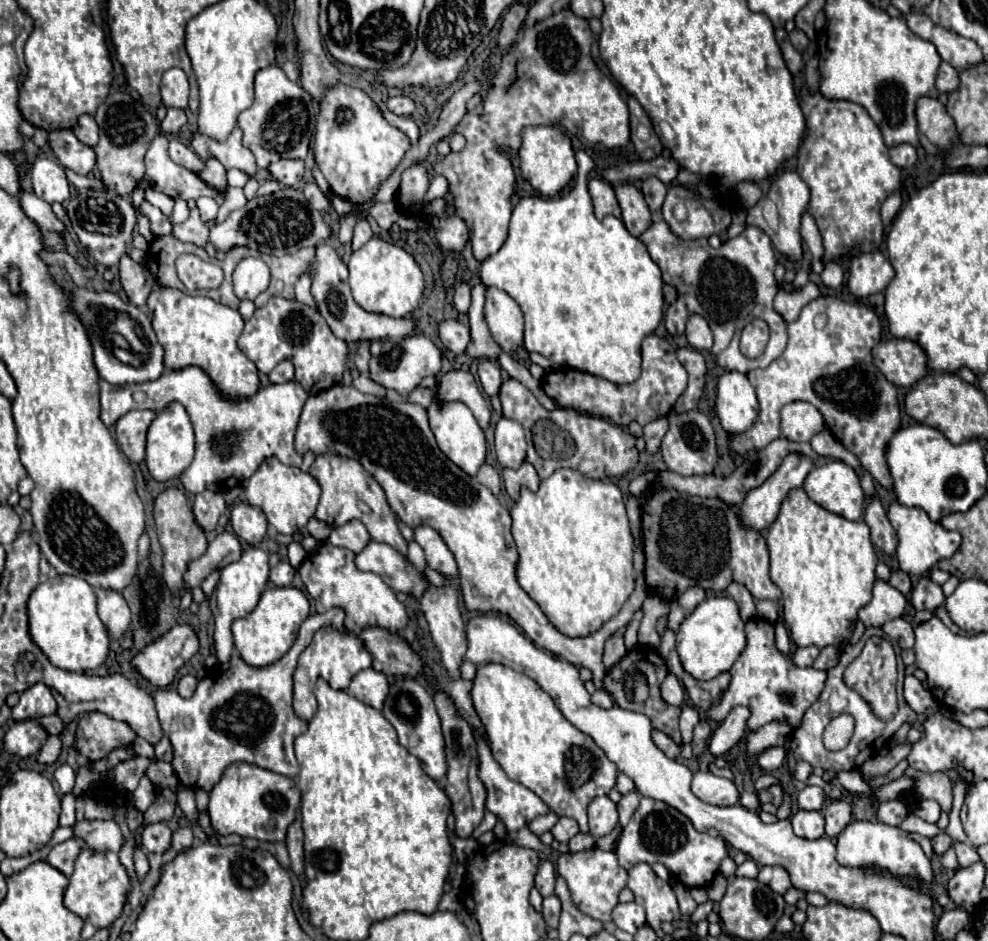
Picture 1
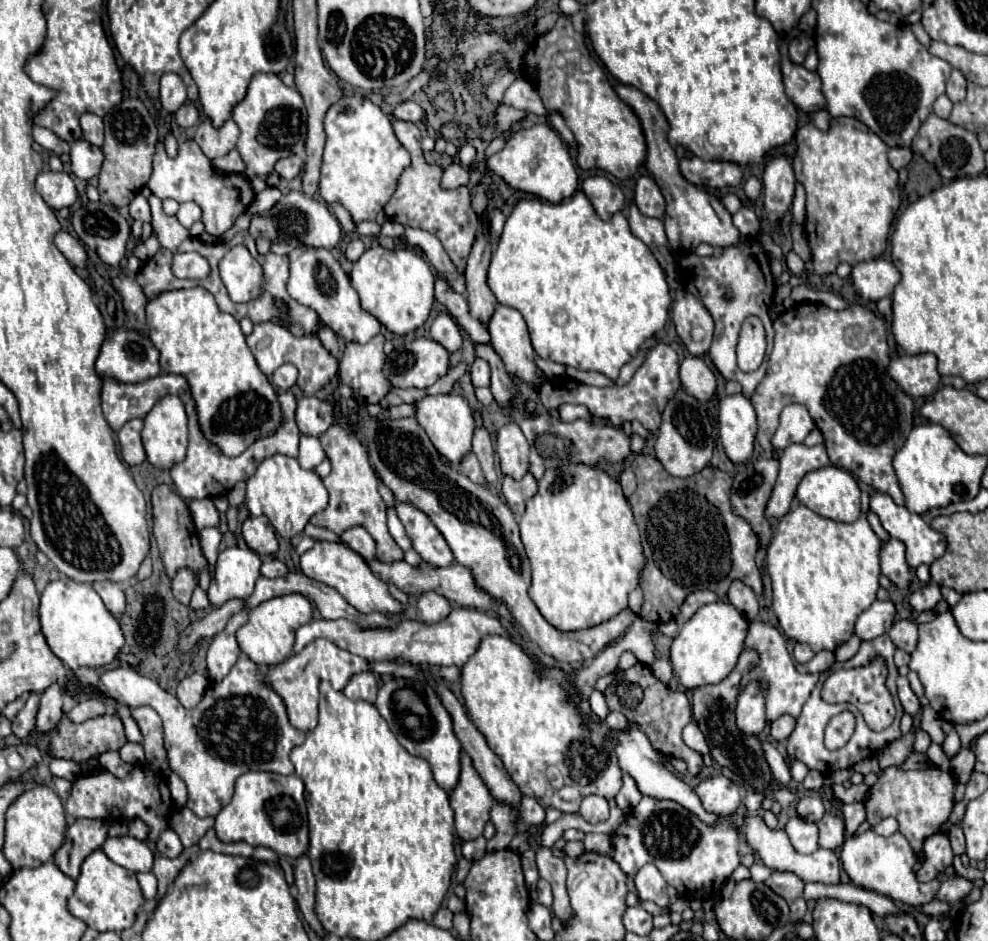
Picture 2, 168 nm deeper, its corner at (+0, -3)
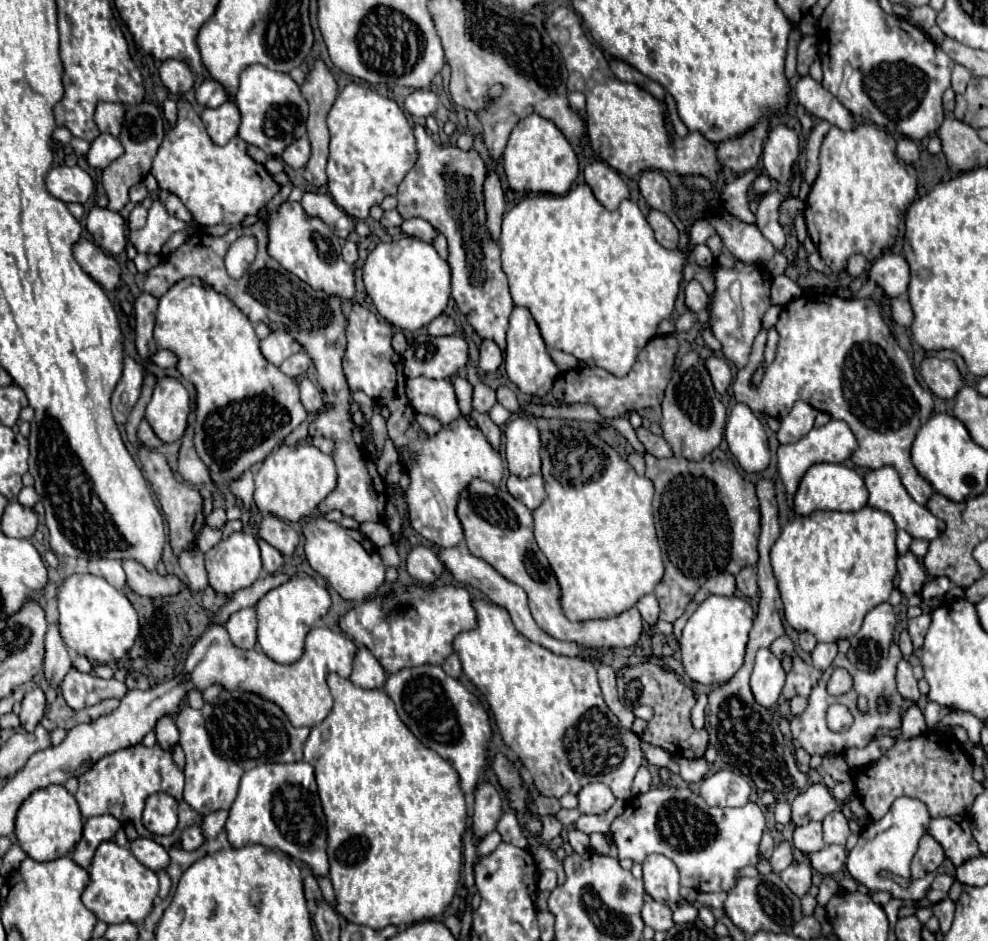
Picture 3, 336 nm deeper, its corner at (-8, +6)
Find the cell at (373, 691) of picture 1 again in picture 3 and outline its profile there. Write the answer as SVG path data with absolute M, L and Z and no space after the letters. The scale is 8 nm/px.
M360 647L354 657L350 681L362 689L380 689L386 681L384 669L366 647Z

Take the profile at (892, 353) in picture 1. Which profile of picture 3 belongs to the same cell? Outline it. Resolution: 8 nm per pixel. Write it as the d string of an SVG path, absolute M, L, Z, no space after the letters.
M928 357L922 363L922 379L930 391L940 399L954 399L956 393L966 385L956 363L952 359Z

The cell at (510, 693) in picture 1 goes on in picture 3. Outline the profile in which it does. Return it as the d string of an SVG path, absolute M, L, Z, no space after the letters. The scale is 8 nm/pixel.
M472 599L472 607L476 611L476 627L454 637L454 651L460 657L466 679L486 697L504 743L524 763L540 795L562 797L564 793L578 793L592 781L600 781L612 789L616 799L630 799L634 775L642 765L640 739L632 731L624 729L618 717L604 703L596 665L580 657L554 655L552 651L524 639L524 635L514 629L508 611L500 605Z

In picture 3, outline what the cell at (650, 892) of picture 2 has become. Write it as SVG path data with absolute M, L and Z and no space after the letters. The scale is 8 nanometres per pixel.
M648 855L642 863L644 869L644 889L646 893L668 905L674 905L680 899L680 875L672 859L664 855Z

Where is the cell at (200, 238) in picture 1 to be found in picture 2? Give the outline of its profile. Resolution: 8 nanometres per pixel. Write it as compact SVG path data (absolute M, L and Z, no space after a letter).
M150 196L148 202L152 204L152 228L158 236L158 242L162 248L168 248L172 252L176 252L178 244L186 238L190 238L190 230L184 228L174 216L164 214L162 208L162 200L158 196Z

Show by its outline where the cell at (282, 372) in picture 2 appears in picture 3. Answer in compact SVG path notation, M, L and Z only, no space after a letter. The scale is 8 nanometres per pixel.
M304 351L288 357L288 359L280 365L280 369L282 369L288 377L300 377L300 375L306 373L308 367L310 367L310 357L308 357Z

